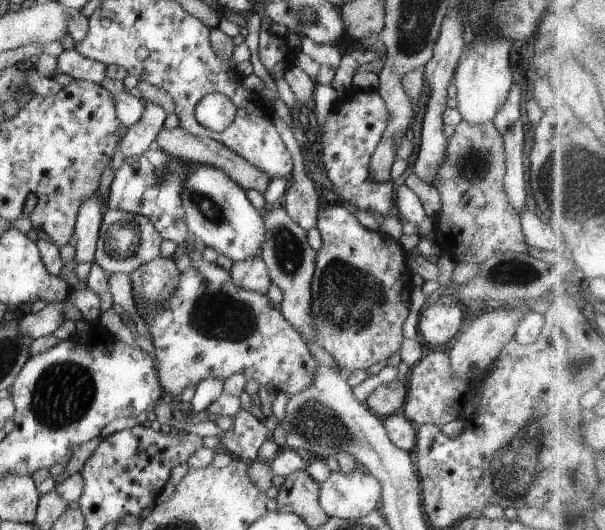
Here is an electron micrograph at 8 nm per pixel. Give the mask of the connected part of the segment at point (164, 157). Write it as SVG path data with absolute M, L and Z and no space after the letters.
M151 146L142 156L125 158L110 185L107 206L112 210L145 216L164 240L172 240L177 245L184 244L190 234L180 198L186 174L188 161Z

